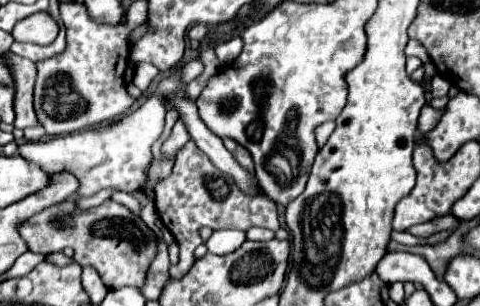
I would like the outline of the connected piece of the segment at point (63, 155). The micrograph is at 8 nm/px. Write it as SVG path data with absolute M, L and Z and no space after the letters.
M175 68L169 76L165 76L157 90L135 110L125 114L121 120L95 126L89 130L81 130L75 134L65 134L41 142L27 142L19 146L19 154L35 164L41 164L47 172L71 172L79 180L79 196L93 196L103 188L115 188L123 192L145 192L151 200L155 200L153 190L147 190L149 176L147 168L153 160L151 146L161 136L165 126L165 100L181 88L181 68Z

